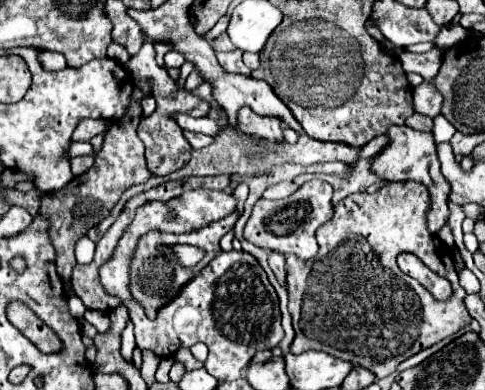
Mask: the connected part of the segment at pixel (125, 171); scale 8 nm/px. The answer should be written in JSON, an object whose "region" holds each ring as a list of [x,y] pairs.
{"region":[[[135,81],[133,95],[131,95],[131,105],[127,109],[127,115],[119,123],[113,123],[109,127],[109,131],[105,133],[103,147],[97,153],[93,167],[87,173],[75,177],[61,191],[41,195],[39,213],[47,215],[51,243],[53,243],[55,253],[57,253],[57,273],[65,283],[71,279],[71,269],[75,265],[75,253],[73,253],[75,241],[81,235],[85,235],[89,227],[97,225],[101,219],[107,217],[107,213],[119,201],[121,193],[127,187],[143,183],[143,181],[147,181],[151,177],[151,173],[147,171],[147,161],[145,161],[145,147],[143,147],[143,141],[137,135],[137,125],[139,125],[139,121],[143,117],[141,99],[151,95],[151,89],[153,87],[151,87],[149,81]]]}

